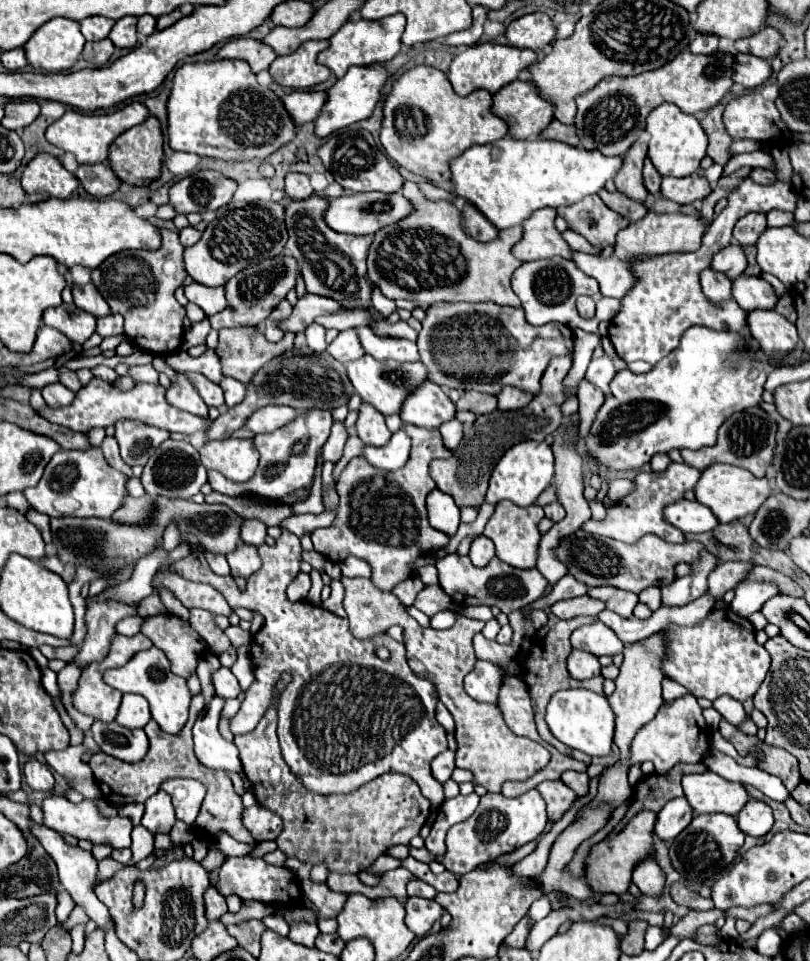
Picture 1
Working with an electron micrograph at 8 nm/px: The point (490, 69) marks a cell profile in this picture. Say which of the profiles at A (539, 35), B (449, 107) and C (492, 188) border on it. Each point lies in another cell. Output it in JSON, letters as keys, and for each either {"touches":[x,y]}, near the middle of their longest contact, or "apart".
{"A":{"touches":[522,47]},"B":{"touches":[469,92]},"C":"apart"}

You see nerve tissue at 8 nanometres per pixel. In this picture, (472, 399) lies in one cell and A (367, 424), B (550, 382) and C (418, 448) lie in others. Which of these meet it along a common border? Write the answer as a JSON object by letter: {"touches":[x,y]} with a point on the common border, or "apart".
{"A":"apart","B":{"touches":[486,413]},"C":"apart"}

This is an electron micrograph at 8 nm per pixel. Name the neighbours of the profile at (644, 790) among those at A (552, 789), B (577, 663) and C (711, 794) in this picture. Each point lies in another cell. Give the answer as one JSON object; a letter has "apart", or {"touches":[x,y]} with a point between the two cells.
{"A":"apart","B":"apart","C":{"touches":[689,773]}}

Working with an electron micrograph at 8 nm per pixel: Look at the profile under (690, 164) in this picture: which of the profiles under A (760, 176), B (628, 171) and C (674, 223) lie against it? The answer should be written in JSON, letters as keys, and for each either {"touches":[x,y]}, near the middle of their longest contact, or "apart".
{"A":"apart","B":{"touches":[646,147]},"C":"apart"}

